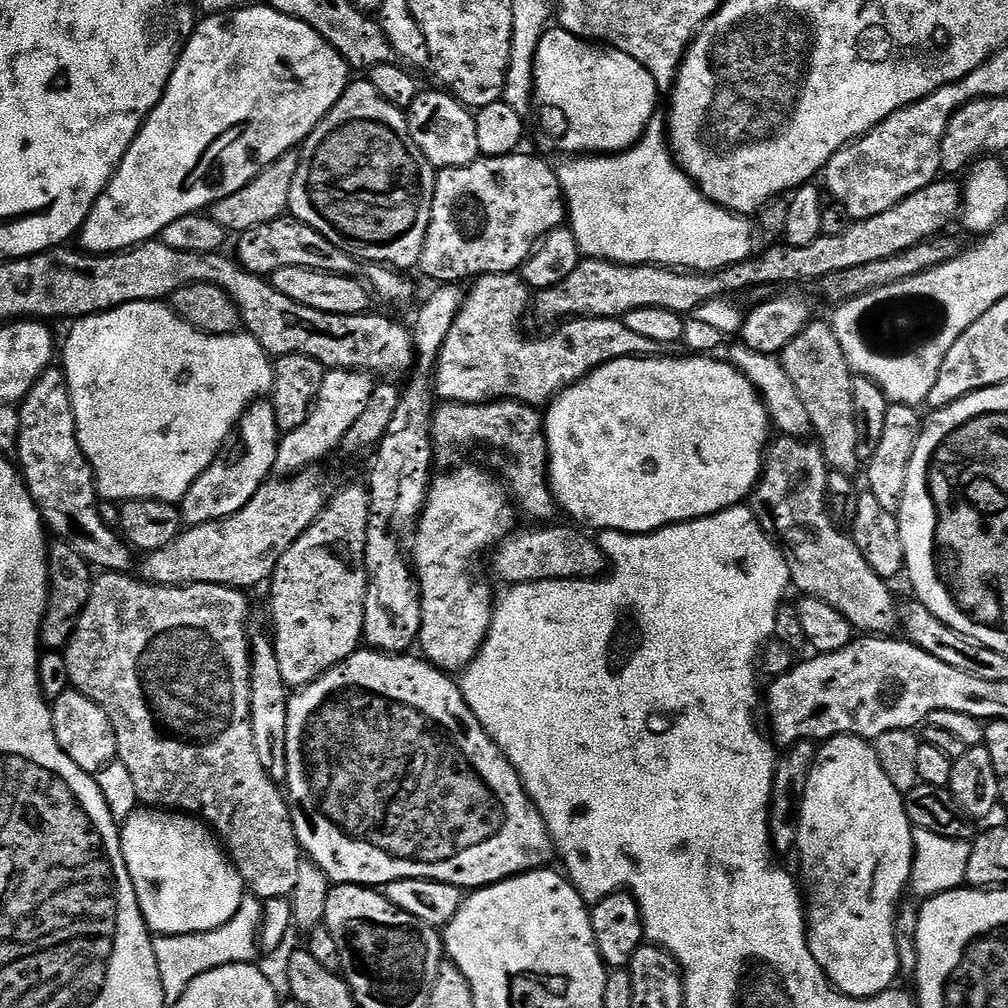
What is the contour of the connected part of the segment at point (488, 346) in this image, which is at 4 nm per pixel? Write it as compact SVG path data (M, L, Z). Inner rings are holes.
M490 272L481 274L471 281L472 289L467 289L464 305L446 334L446 342L436 359L434 387L441 401L453 404L487 404L494 400L516 400L519 404L544 406L560 395L565 388L602 367L606 362L627 356L659 356L662 345L642 334L629 330L623 319L594 318L577 316L568 318L549 340L531 340L520 333L520 319L530 308L530 289L525 280L516 272Z

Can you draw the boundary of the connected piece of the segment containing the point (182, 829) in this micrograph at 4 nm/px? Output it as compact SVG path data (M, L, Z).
M151 806L137 807L122 824L120 845L130 882L134 882L138 906L153 933L185 936L195 932L209 932L230 922L230 918L238 914L238 906L242 906L246 895L244 879L238 874L216 833L195 815Z

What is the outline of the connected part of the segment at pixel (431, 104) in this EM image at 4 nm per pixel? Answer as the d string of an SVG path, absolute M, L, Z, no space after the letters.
M443 90L435 91L420 91L412 105L406 109L410 138L414 138L418 150L422 150L422 154L437 170L461 168L481 159L475 130L475 115L451 94Z

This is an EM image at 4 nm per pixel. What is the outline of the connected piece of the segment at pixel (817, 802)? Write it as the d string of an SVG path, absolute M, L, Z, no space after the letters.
M833 736L831 740L823 741L816 749L816 761L808 774L804 797L800 799L798 819L796 821L795 855L800 855L800 872L802 888L806 893L806 927L808 929L808 945L810 954L814 954L814 962L822 966L833 988L856 1000L876 996L879 992L887 992L900 976L898 966L898 950L894 946L894 926L898 915L898 905L901 903L904 888L909 887L912 879L912 834L913 826L906 814L906 806L901 792L896 789L894 782L886 778L886 770L882 770L882 762L878 762L875 747L869 741L859 736Z

